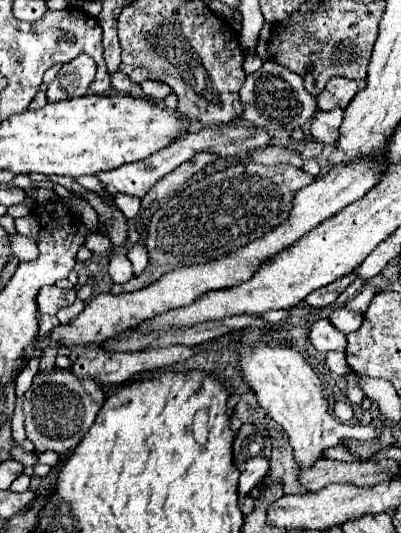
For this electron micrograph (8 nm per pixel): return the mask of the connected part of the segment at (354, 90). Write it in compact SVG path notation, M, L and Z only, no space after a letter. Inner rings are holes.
M332 78L322 94L316 98L320 110L332 110L332 108L346 108L350 100L366 88L366 80L348 80L348 78Z

